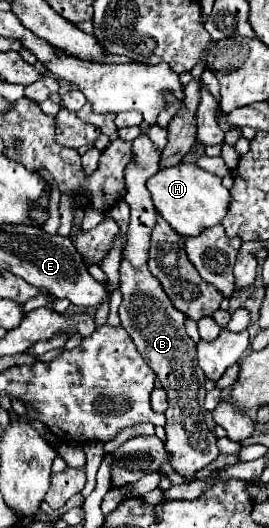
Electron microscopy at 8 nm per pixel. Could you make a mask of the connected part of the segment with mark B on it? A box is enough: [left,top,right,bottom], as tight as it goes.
[119,134,219,478]

